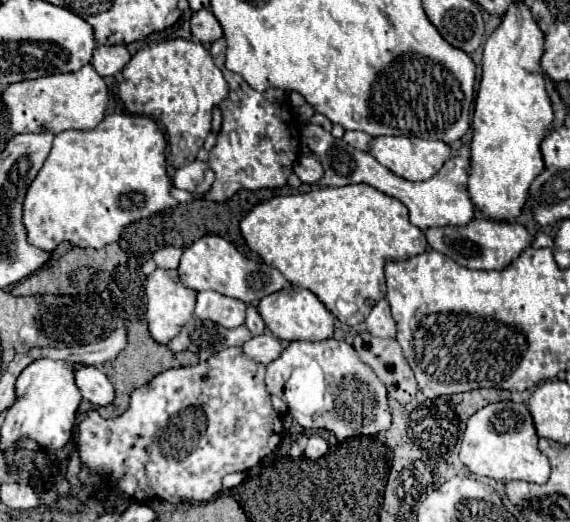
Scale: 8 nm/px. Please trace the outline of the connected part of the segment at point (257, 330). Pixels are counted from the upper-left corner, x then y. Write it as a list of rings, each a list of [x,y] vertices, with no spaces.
[[[248,305],[248,311],[246,311],[246,327],[252,331],[252,335],[260,335],[264,331],[264,321],[262,321],[256,305]]]

